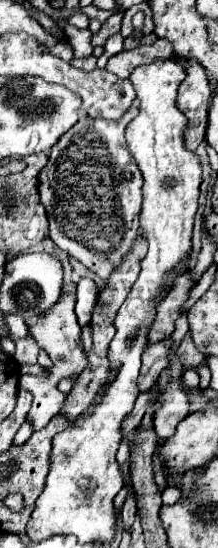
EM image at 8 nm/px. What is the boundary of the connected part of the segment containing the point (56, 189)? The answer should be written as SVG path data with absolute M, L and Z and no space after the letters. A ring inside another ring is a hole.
M137 101L131 105L129 113L121 121L101 121L83 117L69 133L61 137L61 141L49 151L49 161L45 169L39 173L41 181L41 203L49 215L49 239L55 241L57 247L67 251L71 257L79 259L89 271L99 275L103 281L111 277L111 273L123 263L127 253L135 245L135 237L139 231L137 213L141 211L141 171L125 145L125 127L137 115Z

